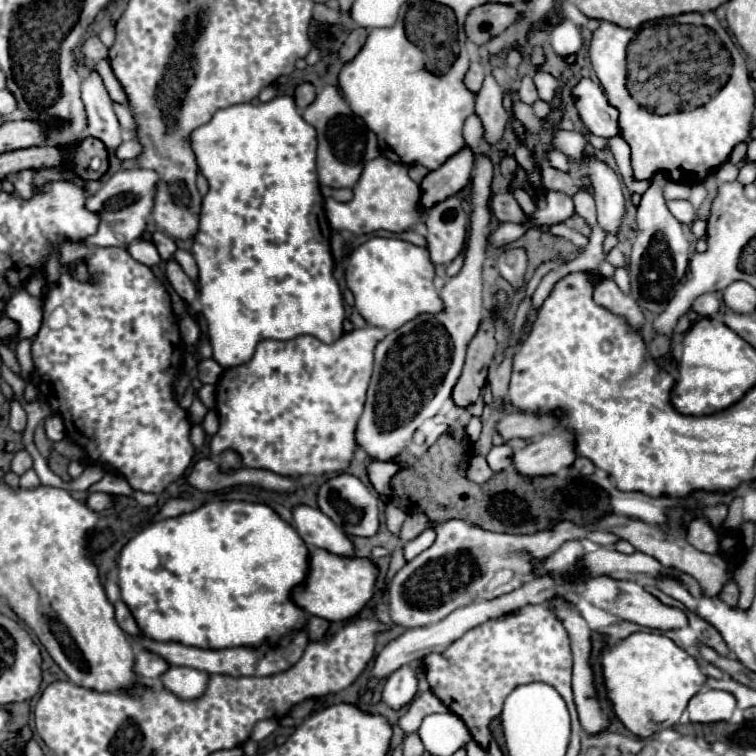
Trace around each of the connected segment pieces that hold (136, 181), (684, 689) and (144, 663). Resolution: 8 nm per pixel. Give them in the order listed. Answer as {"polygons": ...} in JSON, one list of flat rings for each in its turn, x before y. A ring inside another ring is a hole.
{"polygons":[[[127,169,117,171,109,177,101,187,87,197,87,211,99,215,99,229,95,235,85,239,85,245,101,245,101,247,127,247,131,241,139,239,145,231,147,219,153,209,153,193,159,175,149,169]],[[631,633,615,645,605,645,599,657,613,713,637,737,651,737,665,727,673,727,689,699,705,685,705,673,697,661,665,635]],[[137,649,137,655,135,655,135,665,133,665,133,671,135,675,143,677,143,679,157,679,169,665,155,653,151,651,145,651,145,649]]]}

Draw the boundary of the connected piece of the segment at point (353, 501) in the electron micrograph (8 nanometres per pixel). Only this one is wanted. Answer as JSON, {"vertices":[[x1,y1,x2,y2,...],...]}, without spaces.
{"vertices":[[339,475,335,479,329,479,319,489,319,509,347,535,357,537,371,537,379,529,379,499,377,495,365,487,357,477,353,475]]}

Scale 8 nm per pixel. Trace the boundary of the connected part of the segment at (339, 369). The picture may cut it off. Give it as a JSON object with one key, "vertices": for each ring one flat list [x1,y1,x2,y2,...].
{"vertices":[[363,327,345,333,331,345,311,335,299,335,289,341,263,339,249,363,223,371,215,385,219,431,211,437,211,455,235,451,245,467,267,469,279,475,301,477,345,471,357,451,355,429,363,413,365,391,373,369,373,349,385,337,379,327]]}

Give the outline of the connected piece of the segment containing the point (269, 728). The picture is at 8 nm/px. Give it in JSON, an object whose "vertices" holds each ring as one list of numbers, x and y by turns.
{"vertices":[[267,719,267,721,259,721,252,730,250,737,257,737,257,741,265,739,267,735,273,733,273,729,277,727,277,721,275,719]]}

